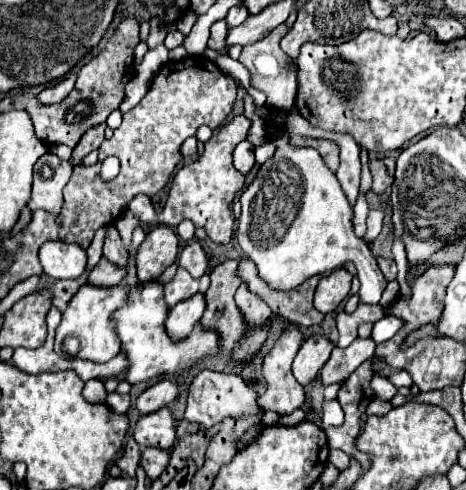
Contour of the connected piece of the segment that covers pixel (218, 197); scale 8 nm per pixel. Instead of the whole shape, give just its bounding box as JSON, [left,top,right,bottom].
[129,116,251,244]

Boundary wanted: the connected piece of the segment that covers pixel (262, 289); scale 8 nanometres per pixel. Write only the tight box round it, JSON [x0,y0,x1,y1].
[239,258,325,326]

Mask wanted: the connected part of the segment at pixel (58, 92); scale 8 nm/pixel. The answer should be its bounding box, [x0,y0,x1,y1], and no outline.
[37,72,73,104]

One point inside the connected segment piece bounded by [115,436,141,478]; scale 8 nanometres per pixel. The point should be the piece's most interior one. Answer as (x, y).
(129, 462)

